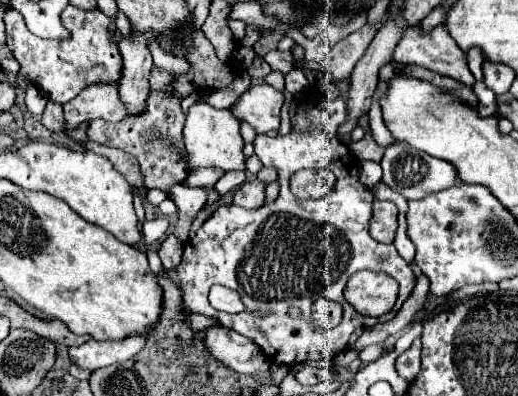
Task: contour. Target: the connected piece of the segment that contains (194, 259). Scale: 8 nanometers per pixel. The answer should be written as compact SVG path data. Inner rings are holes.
M344 81L336 87L342 91L342 97L336 101L326 99L326 107L324 99L314 97L306 101L308 115L316 125L314 133L290 131L284 137L258 135L254 139L256 155L260 157L264 167L278 169L278 199L274 203L266 203L260 209L240 209L236 205L220 207L198 229L196 237L184 245L182 263L174 271L168 271L168 277L182 289L184 311L188 311L188 315L202 313L216 319L222 327L246 335L274 363L304 363L308 359L328 357L330 351L346 351L348 337L356 329L366 329L378 323L378 317L364 317L356 313L356 309L344 299L342 291L352 273L366 267L380 267L400 283L400 295L394 309L382 315L380 321L390 321L396 317L402 303L408 299L408 291L414 285L412 271L398 255L396 247L380 245L368 233L368 221L372 217L372 193L358 181L358 159L348 153L348 147L344 143L336 139L338 127L346 121L346 95L350 83ZM300 169L330 171L336 177L334 189L316 201L298 199L290 193L288 179L294 171ZM216 283L236 289L242 303L246 305L246 311L230 315L210 307L208 291ZM318 297L340 301L344 307L340 327L334 329L334 347L326 341L324 335L316 333L308 325L310 305ZM290 307L298 307L302 315L290 317ZM254 309L266 309L270 311L270 315L256 317L252 313Z

